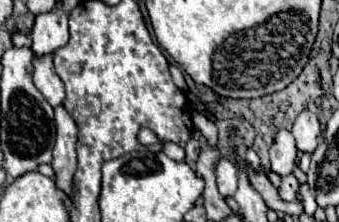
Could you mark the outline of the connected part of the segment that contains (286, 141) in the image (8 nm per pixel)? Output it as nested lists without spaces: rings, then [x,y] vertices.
[[[278,128],[278,132],[274,134],[274,142],[270,146],[270,162],[272,162],[272,170],[280,176],[292,172],[296,164],[296,142],[290,130]]]

